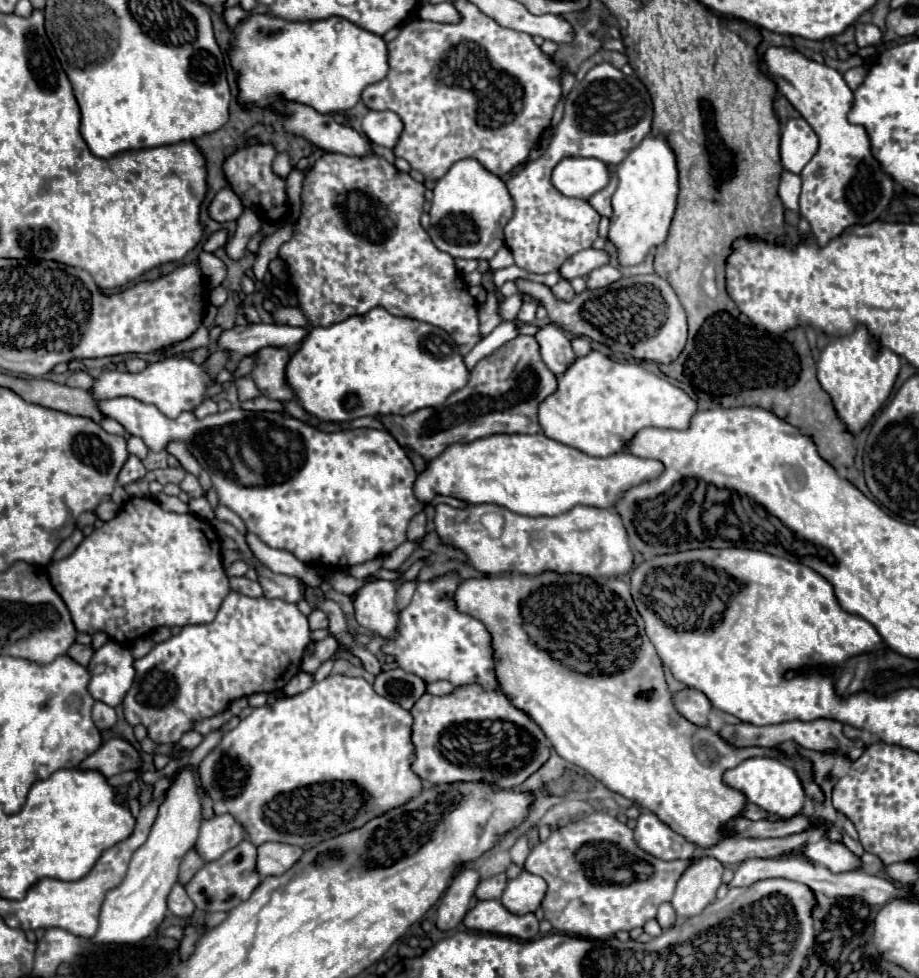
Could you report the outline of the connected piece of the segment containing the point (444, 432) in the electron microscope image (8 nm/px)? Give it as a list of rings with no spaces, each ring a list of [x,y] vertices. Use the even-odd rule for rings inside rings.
[[[517,336],[515,340],[503,344],[499,350],[495,350],[491,356],[477,362],[477,366],[471,370],[471,378],[467,386],[453,392],[445,404],[437,408],[423,408],[409,416],[379,416],[379,422],[391,432],[391,436],[407,450],[419,454],[425,462],[431,462],[437,458],[449,444],[461,442],[473,442],[477,438],[485,438],[491,434],[537,434],[541,430],[537,420],[537,408],[541,400],[551,396],[557,390],[557,378],[549,368],[545,368],[545,362],[541,360],[537,338],[535,336]]]

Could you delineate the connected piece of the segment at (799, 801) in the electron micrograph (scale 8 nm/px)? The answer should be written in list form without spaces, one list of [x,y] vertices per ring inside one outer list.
[[[767,756],[747,758],[741,764],[737,764],[735,768],[727,770],[723,780],[727,786],[745,794],[745,798],[749,802],[757,804],[759,808],[763,808],[765,812],[769,812],[777,818],[791,818],[795,814],[799,814],[803,808],[803,802],[805,802],[805,790],[803,790],[803,784],[801,784],[797,772],[779,758],[767,758]]]

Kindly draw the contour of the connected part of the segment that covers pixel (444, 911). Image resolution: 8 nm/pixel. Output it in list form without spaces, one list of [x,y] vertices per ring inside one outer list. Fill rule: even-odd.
[[[463,868],[453,876],[437,908],[437,928],[439,930],[451,930],[463,920],[463,914],[469,908],[469,900],[477,884],[479,884],[479,872],[475,868]]]

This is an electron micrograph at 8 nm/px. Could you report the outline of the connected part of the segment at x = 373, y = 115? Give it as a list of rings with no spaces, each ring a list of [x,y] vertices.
[[[369,110],[363,118],[363,134],[373,144],[393,150],[397,146],[397,140],[401,138],[401,132],[403,132],[403,122],[391,110],[385,110],[385,112]]]

